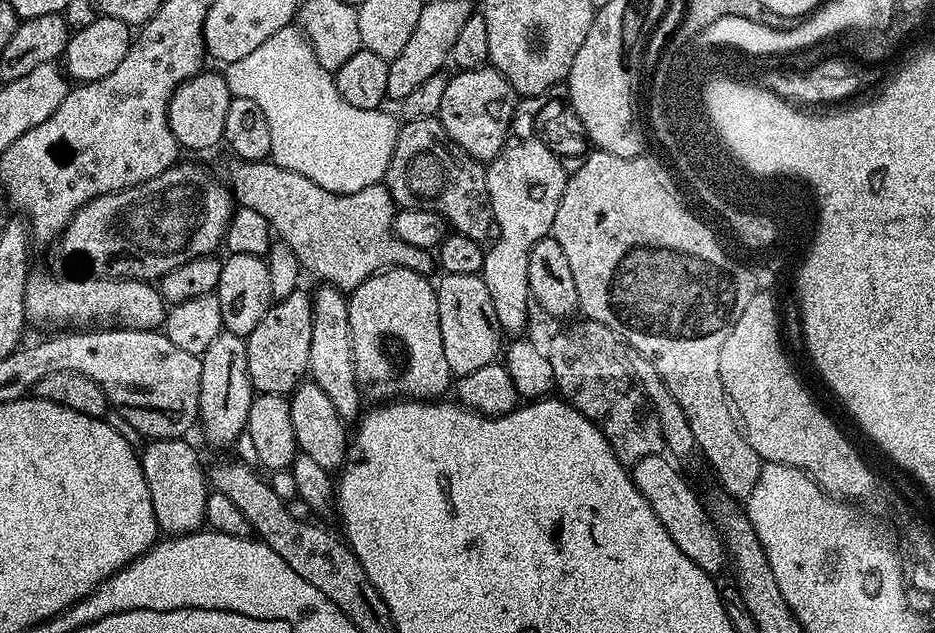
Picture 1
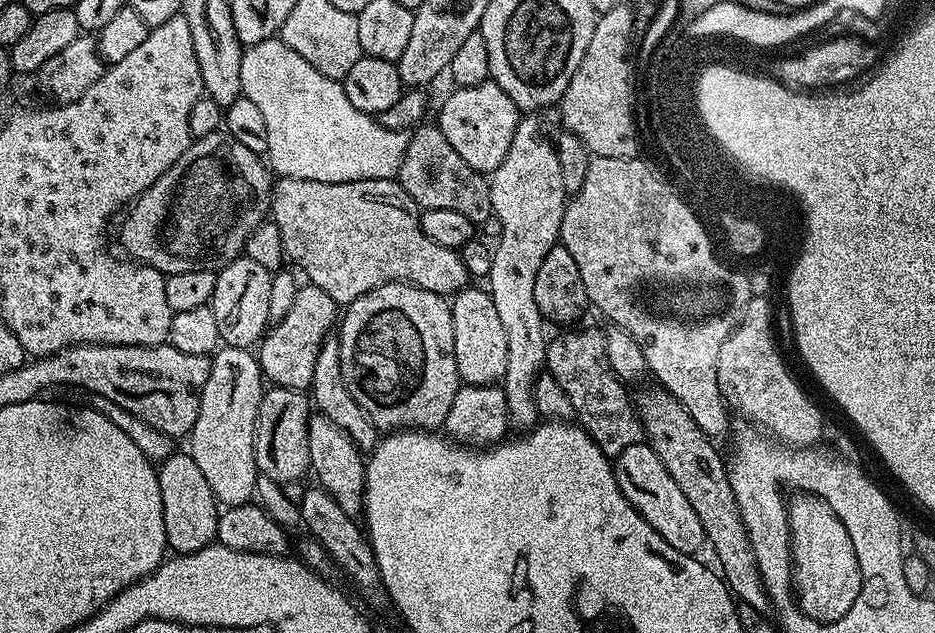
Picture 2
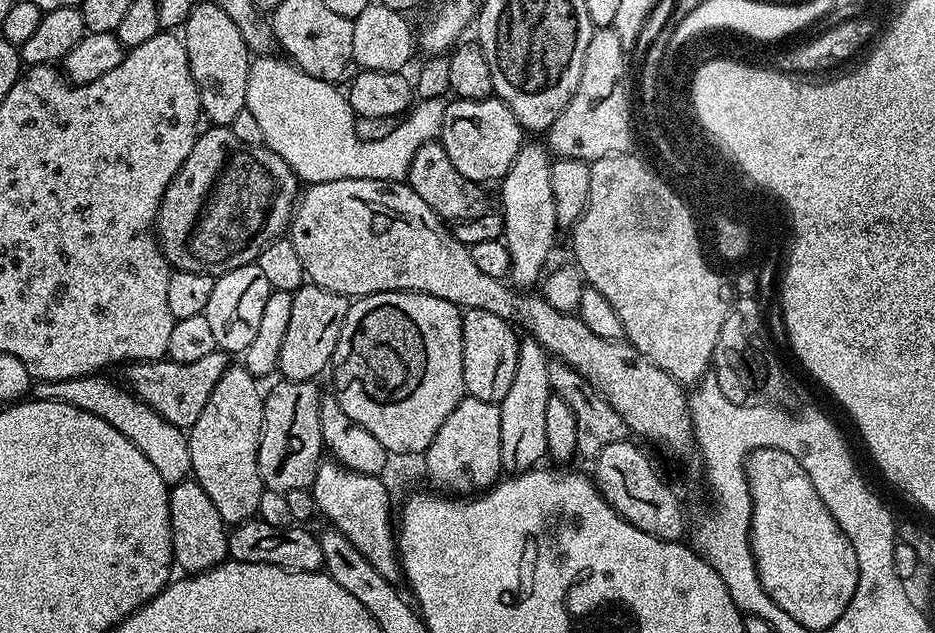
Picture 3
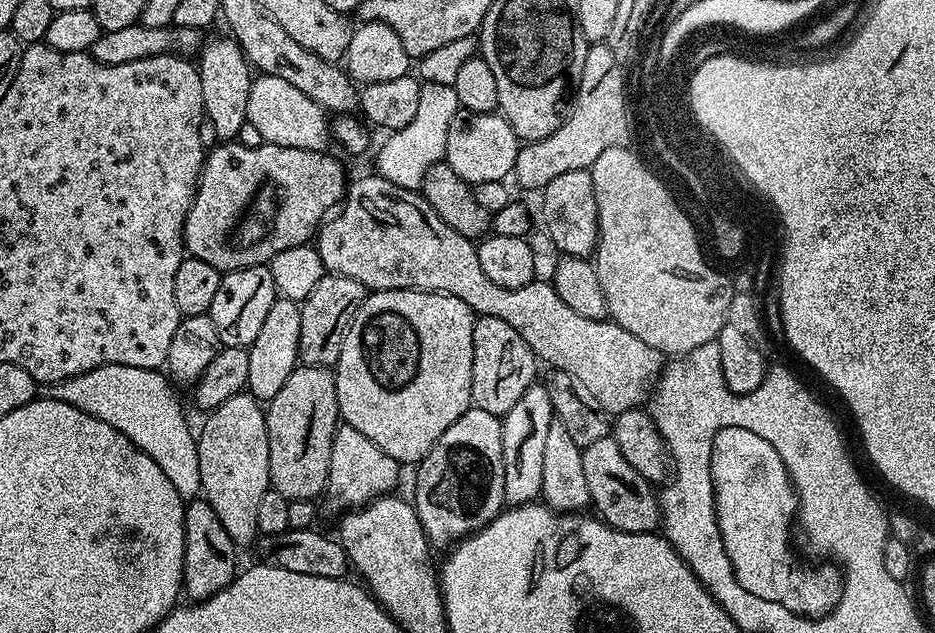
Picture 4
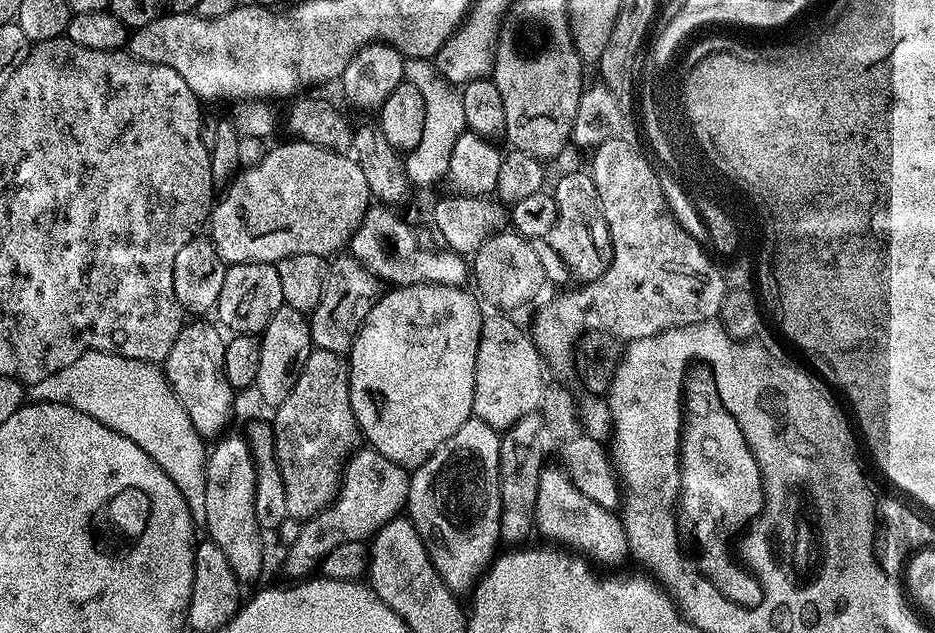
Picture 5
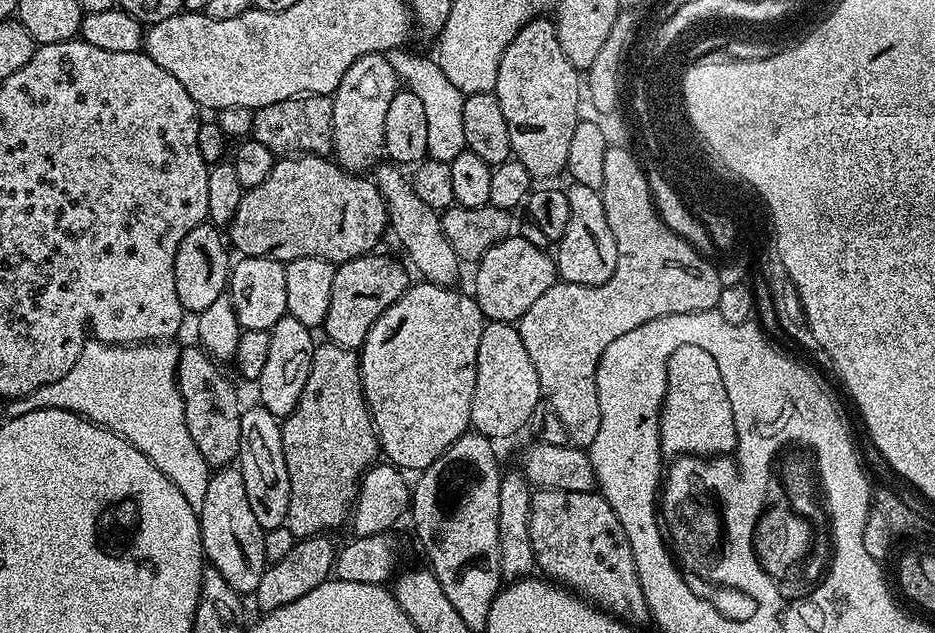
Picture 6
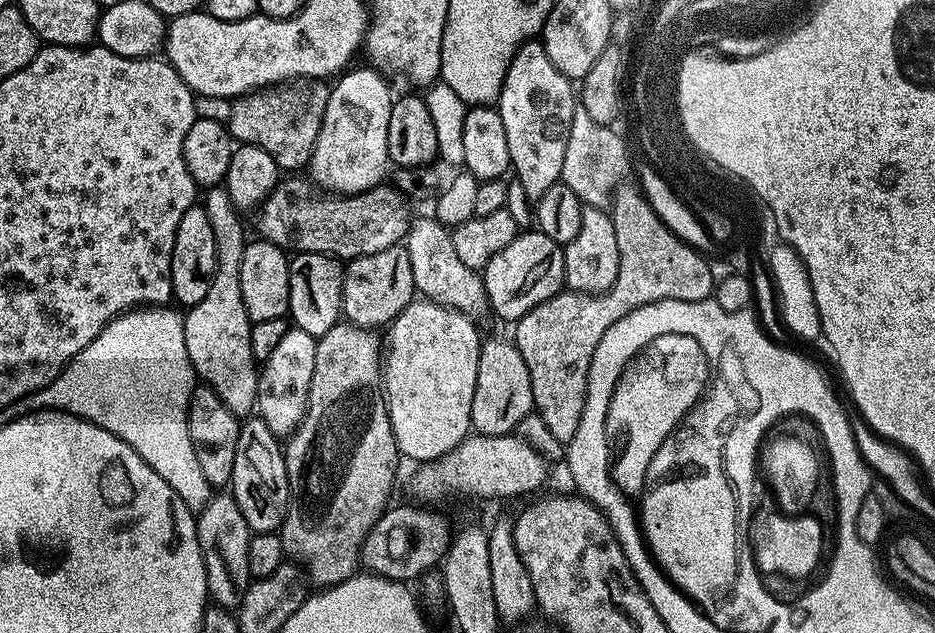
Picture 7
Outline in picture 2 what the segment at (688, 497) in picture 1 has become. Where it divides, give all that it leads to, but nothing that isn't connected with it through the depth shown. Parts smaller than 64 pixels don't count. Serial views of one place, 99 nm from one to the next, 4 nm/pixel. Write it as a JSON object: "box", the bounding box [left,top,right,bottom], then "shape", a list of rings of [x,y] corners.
{"box":[614,442,705,554],"shape":[[[641,442],[626,446],[622,454],[615,456],[614,467],[618,490],[626,494],[630,506],[634,506],[634,510],[638,510],[638,514],[642,514],[642,518],[646,518],[646,522],[650,522],[650,526],[654,526],[654,530],[658,530],[658,534],[662,534],[662,538],[666,538],[666,542],[674,546],[674,550],[696,554],[700,547],[705,547],[702,522],[698,522],[694,506],[690,506],[686,494],[682,494],[674,478],[670,478],[670,470],[662,466],[662,458],[654,454],[651,444]]]}

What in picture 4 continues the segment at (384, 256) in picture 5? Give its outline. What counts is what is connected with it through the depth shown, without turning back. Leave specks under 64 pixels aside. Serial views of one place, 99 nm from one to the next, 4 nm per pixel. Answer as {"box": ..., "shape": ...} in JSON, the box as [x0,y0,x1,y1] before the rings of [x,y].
{"box":[314,175,663,418],"shape":[[[371,175],[347,185],[338,211],[321,223],[314,237],[314,247],[324,263],[325,273],[349,276],[362,282],[368,290],[385,292],[391,288],[416,288],[419,292],[450,294],[454,298],[462,298],[462,302],[466,302],[466,306],[470,306],[477,316],[502,318],[502,322],[514,326],[514,330],[522,334],[526,346],[530,346],[541,365],[566,370],[566,374],[574,377],[583,396],[610,418],[623,417],[631,413],[628,412],[631,408],[649,399],[651,388],[663,371],[663,353],[646,345],[642,338],[634,338],[630,330],[618,326],[611,318],[582,318],[582,314],[570,310],[570,306],[558,298],[556,289],[547,279],[537,278],[517,288],[498,286],[498,282],[493,282],[482,271],[482,266],[476,264],[476,244],[458,234],[458,230],[450,230],[450,226],[434,214],[419,191],[399,188],[384,176]]]}

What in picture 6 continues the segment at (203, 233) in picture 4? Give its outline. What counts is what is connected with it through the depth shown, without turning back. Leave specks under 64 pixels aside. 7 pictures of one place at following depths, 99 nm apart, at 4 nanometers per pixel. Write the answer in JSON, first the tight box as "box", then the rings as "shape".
{"box":[226,154,388,266],"shape":[[[301,154],[299,156],[286,156],[277,159],[275,166],[270,170],[270,174],[266,174],[266,182],[258,182],[258,186],[245,191],[242,202],[238,202],[238,210],[234,214],[230,227],[227,229],[226,236],[230,241],[231,247],[233,249],[236,247],[240,251],[239,255],[241,257],[268,256],[271,260],[281,262],[297,260],[298,258],[322,258],[323,260],[330,260],[333,264],[339,266],[348,260],[369,255],[375,249],[372,247],[383,238],[384,232],[386,236],[387,228],[388,211],[386,210],[386,202],[376,186],[375,179],[368,177],[367,180],[364,174],[357,174],[355,171],[341,168],[339,164],[333,162],[328,156],[306,156]]]}

